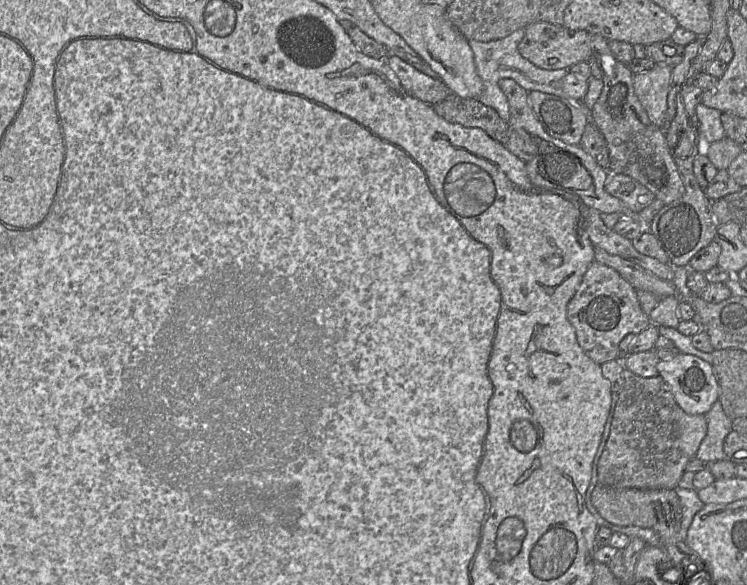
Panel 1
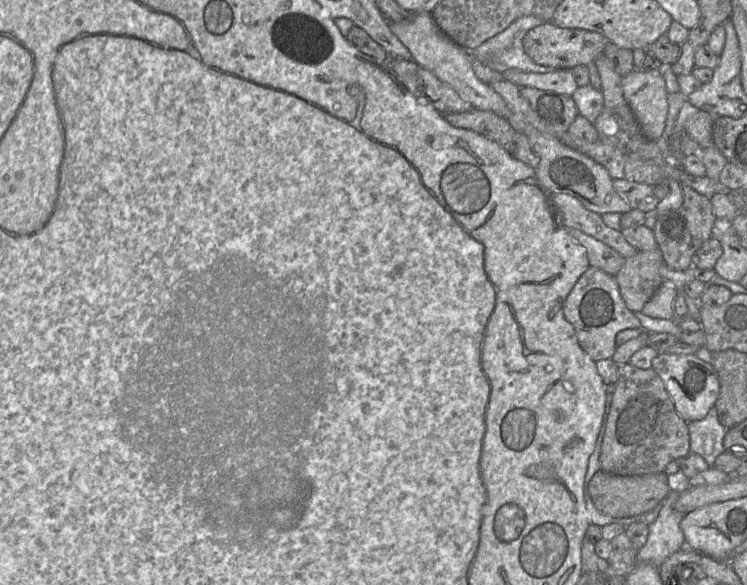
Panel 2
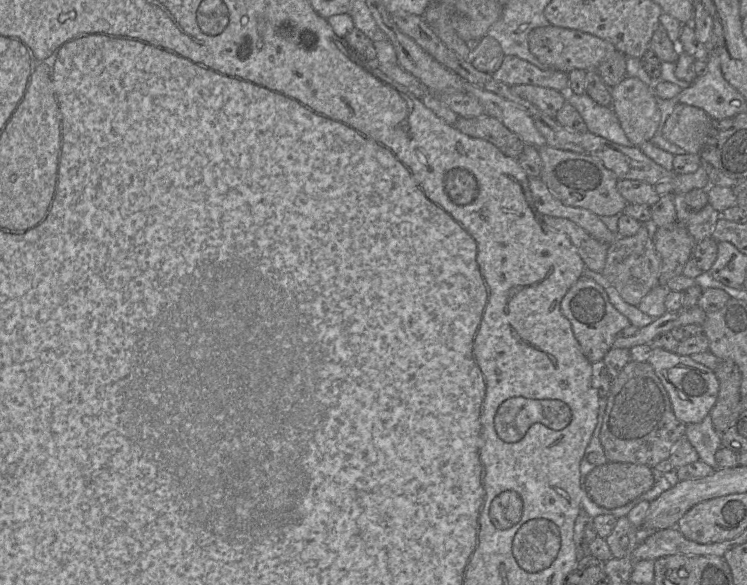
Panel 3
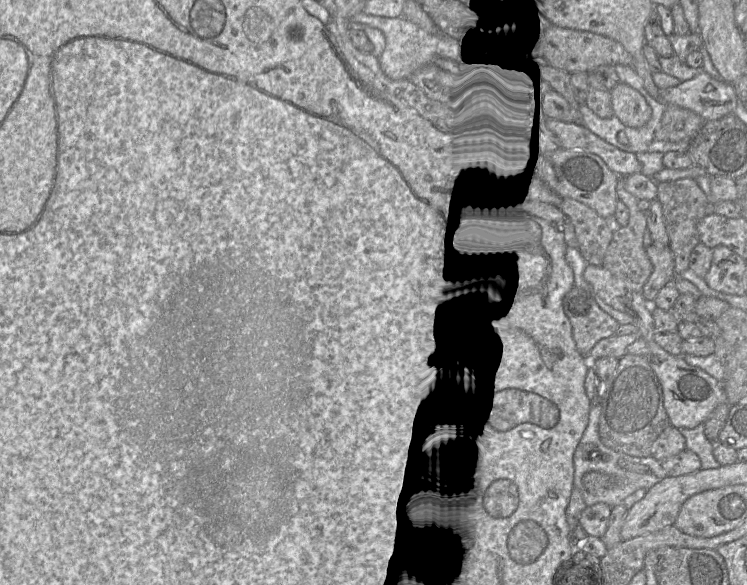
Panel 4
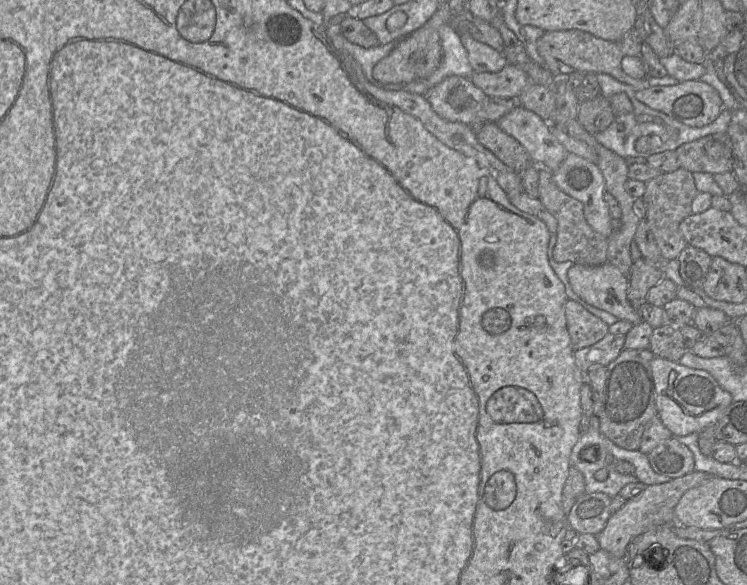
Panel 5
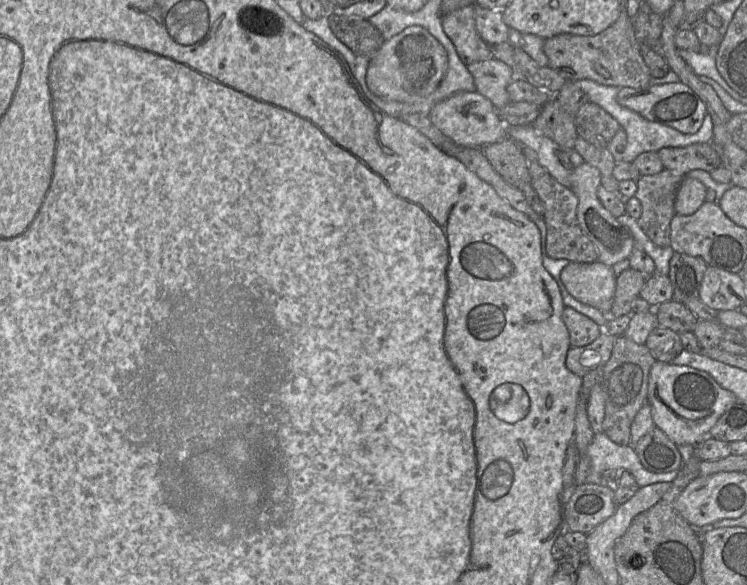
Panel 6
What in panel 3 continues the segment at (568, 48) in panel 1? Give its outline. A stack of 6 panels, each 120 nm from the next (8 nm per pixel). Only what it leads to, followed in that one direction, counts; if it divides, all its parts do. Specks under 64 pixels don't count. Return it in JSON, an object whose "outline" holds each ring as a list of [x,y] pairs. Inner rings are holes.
{"outline":[[[553,25],[534,28],[529,33],[528,45],[530,52],[542,64],[546,65],[548,70],[558,70],[565,73],[576,69],[596,70],[606,58],[617,52],[614,45],[606,40],[579,30]]]}

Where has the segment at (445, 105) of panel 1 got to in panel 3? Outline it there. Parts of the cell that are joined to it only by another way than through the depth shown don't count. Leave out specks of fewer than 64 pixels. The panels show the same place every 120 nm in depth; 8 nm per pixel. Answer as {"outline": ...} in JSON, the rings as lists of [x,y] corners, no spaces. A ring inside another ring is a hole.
{"outline":[[[489,115],[458,117],[454,125],[462,133],[492,143],[504,155],[518,159],[525,143],[498,119]]]}

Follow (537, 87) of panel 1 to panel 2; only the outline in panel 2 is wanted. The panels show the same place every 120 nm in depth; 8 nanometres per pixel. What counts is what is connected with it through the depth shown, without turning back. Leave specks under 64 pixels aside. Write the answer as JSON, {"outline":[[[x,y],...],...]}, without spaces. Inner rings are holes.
{"outline":[[[522,16],[501,33],[486,40],[471,52],[483,65],[503,73],[508,69],[548,73],[555,69],[535,63],[524,51],[523,38],[532,28],[545,23],[536,16]]]}

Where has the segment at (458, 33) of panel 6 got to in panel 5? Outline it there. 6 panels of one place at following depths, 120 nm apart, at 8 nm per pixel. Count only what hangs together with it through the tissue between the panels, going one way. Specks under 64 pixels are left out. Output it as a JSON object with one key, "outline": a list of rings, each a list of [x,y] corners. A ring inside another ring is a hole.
{"outline":[[[461,33],[459,35],[467,51],[468,60],[474,73],[496,73],[501,71],[509,63],[502,52],[475,40],[467,33]]]}

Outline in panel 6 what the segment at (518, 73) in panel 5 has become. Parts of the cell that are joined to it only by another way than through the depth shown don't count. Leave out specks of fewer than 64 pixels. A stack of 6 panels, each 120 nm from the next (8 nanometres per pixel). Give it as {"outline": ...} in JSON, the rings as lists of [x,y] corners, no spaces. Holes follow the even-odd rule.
{"outline":[[[494,57],[473,62],[467,68],[474,78],[476,91],[490,100],[497,110],[510,102],[507,87],[517,77],[515,68]]]}

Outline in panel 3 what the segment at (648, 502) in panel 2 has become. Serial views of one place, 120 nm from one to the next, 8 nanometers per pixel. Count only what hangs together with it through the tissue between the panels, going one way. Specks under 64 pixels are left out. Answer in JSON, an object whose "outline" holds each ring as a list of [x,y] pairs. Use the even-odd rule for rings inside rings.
{"outline":[[[606,462],[586,475],[584,490],[594,503],[614,509],[637,499],[654,483],[653,468],[649,466]]]}

